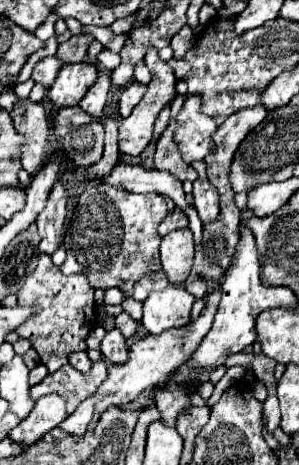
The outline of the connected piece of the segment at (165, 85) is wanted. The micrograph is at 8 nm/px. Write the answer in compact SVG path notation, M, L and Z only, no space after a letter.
M151 47L149 51L147 51L147 55L145 55L145 65L149 67L149 71L151 71L151 83L147 85L147 91L145 91L145 95L143 95L143 99L137 103L137 107L133 109L133 113L127 117L127 119L123 119L121 123L119 123L119 149L121 149L121 153L127 153L127 155L139 155L145 147L147 147L147 143L151 141L151 133L153 133L153 123L155 123L155 117L159 115L159 111L169 103L169 101L173 101L175 99L175 73L173 73L173 69L169 67L169 63L167 61L163 61L159 55L157 55L157 49L155 47Z

